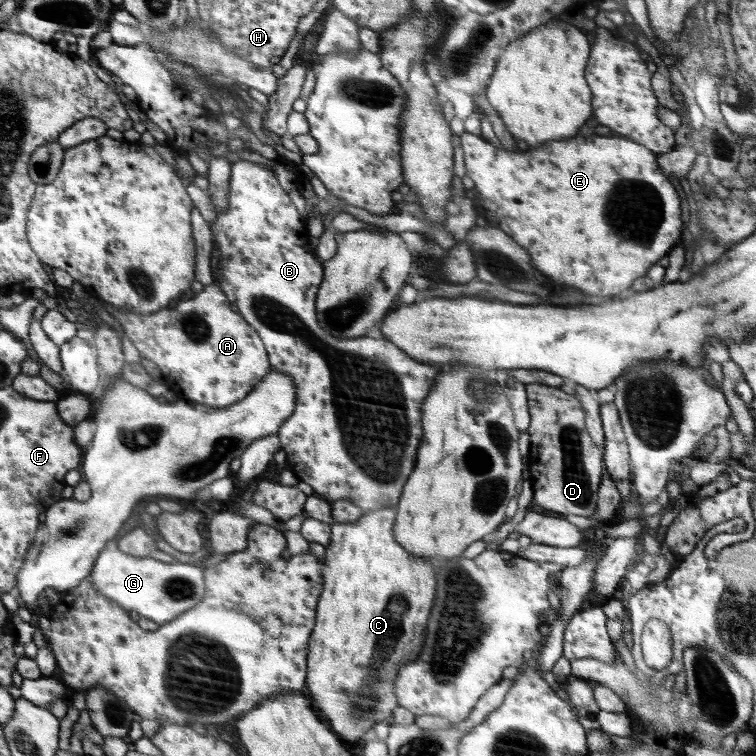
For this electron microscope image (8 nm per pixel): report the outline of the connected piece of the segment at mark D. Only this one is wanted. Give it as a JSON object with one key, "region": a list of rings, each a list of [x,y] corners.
{"region":[[[528,384],[525,386],[531,421],[531,447],[528,454],[534,500],[538,506],[562,515],[576,514],[594,518],[596,494],[602,485],[602,452],[590,440],[584,424],[583,403],[574,395],[554,386]]]}

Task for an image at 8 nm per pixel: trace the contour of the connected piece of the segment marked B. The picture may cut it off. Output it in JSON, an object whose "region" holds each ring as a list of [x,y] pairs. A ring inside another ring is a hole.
{"region":[[[238,161],[231,165],[231,177],[229,180],[228,210],[217,210],[216,220],[211,224],[212,232],[215,234],[215,245],[220,252],[220,262],[218,264],[219,277],[214,282],[226,291],[227,298],[239,307],[239,313],[250,323],[255,331],[258,332],[260,339],[266,344],[267,354],[270,356],[271,368],[275,371],[286,373],[292,377],[298,391],[298,404],[295,405],[295,412],[291,417],[283,422],[278,429],[277,435],[281,444],[281,449],[286,452],[288,468],[294,473],[299,482],[310,484],[313,494],[322,500],[352,501],[359,506],[364,513],[371,510],[378,510],[385,506],[397,506],[403,494],[404,482],[408,480],[410,472],[414,470],[416,462],[416,452],[422,440],[422,404],[426,401],[426,396],[431,392],[432,376],[436,380],[438,368],[413,359],[411,355],[400,350],[394,343],[388,342],[379,336],[364,336],[355,339],[336,339],[318,322],[317,317],[317,298],[320,285],[323,284],[323,264],[317,261],[315,255],[309,250],[310,237],[308,236],[307,221],[301,218],[300,212],[292,204],[289,194],[280,186],[278,177],[271,167],[264,166],[262,163],[250,161]]]}

